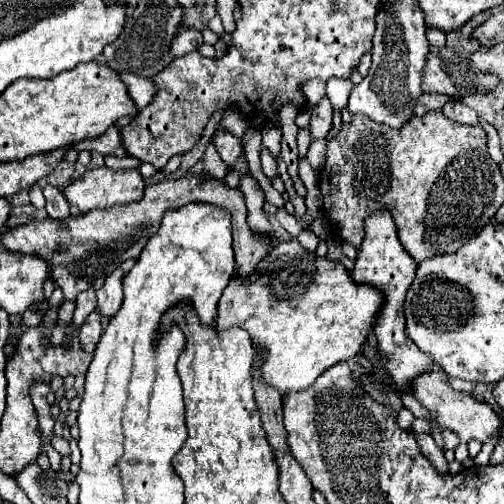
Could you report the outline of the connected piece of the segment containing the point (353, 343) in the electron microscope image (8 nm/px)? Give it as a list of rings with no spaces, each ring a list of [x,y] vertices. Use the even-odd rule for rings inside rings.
[[[297,240],[277,242],[271,252],[257,264],[257,272],[249,284],[241,284],[237,276],[225,288],[217,306],[217,330],[239,326],[251,334],[255,346],[265,346],[267,356],[263,362],[263,380],[275,386],[281,394],[299,392],[309,388],[319,374],[337,362],[355,358],[373,330],[373,322],[383,306],[383,292],[369,284],[357,284],[341,262],[319,256],[317,252],[301,248]]]

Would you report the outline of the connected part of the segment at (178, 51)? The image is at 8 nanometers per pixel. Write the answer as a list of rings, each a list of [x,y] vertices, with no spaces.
[[[183,28],[183,30],[177,34],[177,38],[173,40],[171,52],[173,52],[175,58],[179,58],[179,56],[183,56],[183,54],[189,54],[189,52],[197,50],[201,44],[203,44],[201,32],[197,32],[197,30],[193,30],[193,28]]]

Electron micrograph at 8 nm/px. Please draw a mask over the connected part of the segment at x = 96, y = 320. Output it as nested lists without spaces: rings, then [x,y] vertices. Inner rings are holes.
[[[93,312],[93,314],[89,314],[89,318],[85,320],[85,324],[79,330],[79,344],[85,352],[93,354],[99,338],[101,338],[101,316],[99,316],[99,312]]]

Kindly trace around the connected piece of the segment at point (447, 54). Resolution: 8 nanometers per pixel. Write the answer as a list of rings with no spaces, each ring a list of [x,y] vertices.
[[[485,10],[477,16],[473,16],[469,20],[469,24],[465,24],[461,30],[453,30],[447,34],[447,42],[443,48],[437,46],[429,46],[429,54],[427,54],[427,64],[423,68],[423,76],[421,76],[421,90],[423,92],[437,92],[437,94],[449,94],[449,96],[469,96],[477,90],[489,90],[493,86],[497,86],[497,78],[493,74],[483,74],[481,70],[477,70],[471,60],[467,58],[467,52],[473,50],[473,46],[469,46],[467,38],[471,36],[471,32],[483,24],[489,16],[493,14],[493,10]]]

